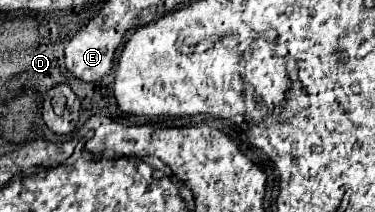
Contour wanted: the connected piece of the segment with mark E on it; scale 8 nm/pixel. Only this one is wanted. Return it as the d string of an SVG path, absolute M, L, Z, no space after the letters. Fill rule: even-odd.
M127 21L127 25L115 27L125 29L123 33L101 33L91 37L73 37L69 45L65 47L65 65L67 69L81 81L97 83L99 79L107 77L113 69L115 51L121 45L121 37L125 37L127 31L133 31L139 27L141 21Z

